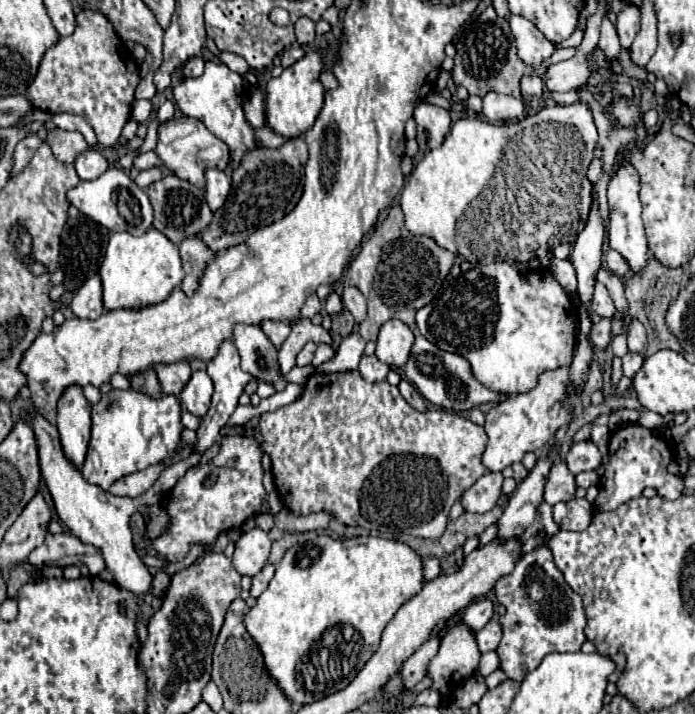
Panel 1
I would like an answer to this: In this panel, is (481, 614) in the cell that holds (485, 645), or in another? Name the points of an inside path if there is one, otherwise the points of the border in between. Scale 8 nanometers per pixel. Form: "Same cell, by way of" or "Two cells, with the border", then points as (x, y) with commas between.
Two cells, with the border (475, 632), (481, 631), (484, 628), (484, 625), (488, 623), (488, 621), (491, 621), (493, 618), (496, 617)

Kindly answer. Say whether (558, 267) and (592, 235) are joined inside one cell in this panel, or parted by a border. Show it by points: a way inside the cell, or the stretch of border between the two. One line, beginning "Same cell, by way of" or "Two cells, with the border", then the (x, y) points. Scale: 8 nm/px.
Two cells, with the border (569, 259), (572, 262), (572, 265), (574, 266), (576, 272), (577, 292)

